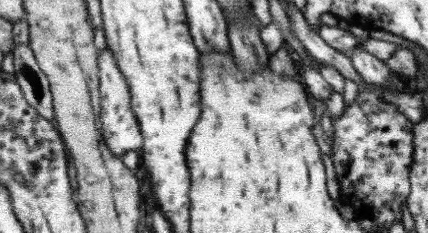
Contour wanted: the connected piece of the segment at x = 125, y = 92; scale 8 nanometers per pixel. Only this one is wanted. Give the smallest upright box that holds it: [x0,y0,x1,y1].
[99,48,145,157]

